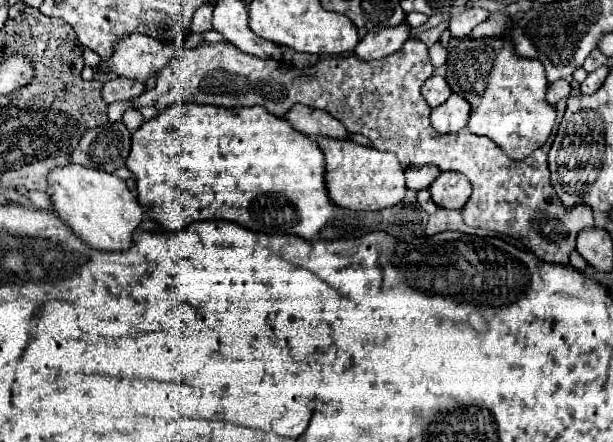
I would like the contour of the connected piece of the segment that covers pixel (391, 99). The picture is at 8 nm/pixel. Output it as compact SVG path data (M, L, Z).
M409 38L399 50L381 58L379 62L357 62L355 56L347 56L347 58L325 58L317 62L315 66L307 66L307 68L295 68L289 64L283 64L281 60L245 54L229 42L213 42L213 44L201 42L195 48L181 48L179 54L163 68L163 72L159 72L157 86L153 90L143 92L139 98L131 100L129 108L139 110L143 106L155 106L157 110L165 110L167 106L173 106L173 104L193 102L193 104L213 104L213 106L223 106L223 108L263 106L269 114L275 114L275 116L283 116L293 104L305 104L311 108L325 110L333 118L337 118L347 130L367 136L377 150L387 150L387 152L397 154L403 168L435 164L439 170L455 170L455 172L465 174L473 186L473 194L461 210L467 226L485 228L491 232L527 240L527 248L535 256L543 258L545 262L569 264L569 252L575 248L575 236L583 228L593 226L593 210L587 204L575 204L567 208L559 200L549 180L547 154L543 150L535 150L535 154L531 154L523 162L517 162L517 160L507 158L507 154L499 146L495 146L493 140L475 136L469 130L461 130L457 134L435 132L435 128L429 122L431 108L421 96L421 86L425 84L427 78L433 76L433 72L435 68L431 64L427 44L415 38Z

